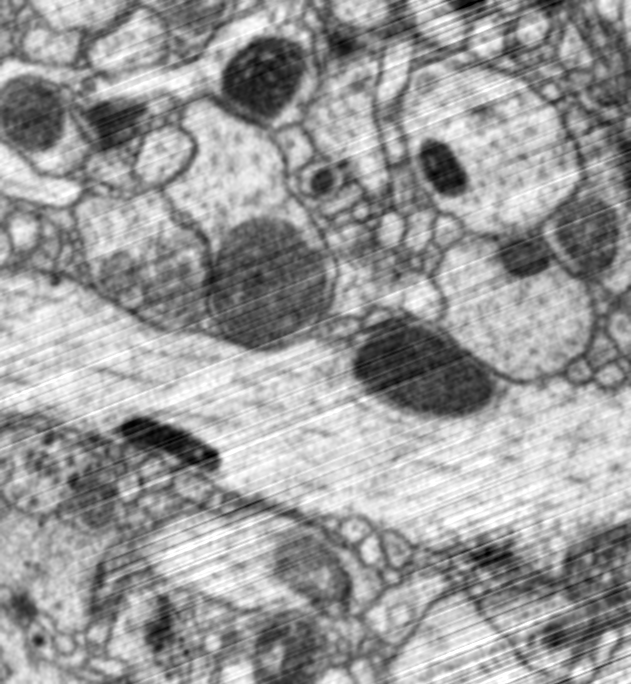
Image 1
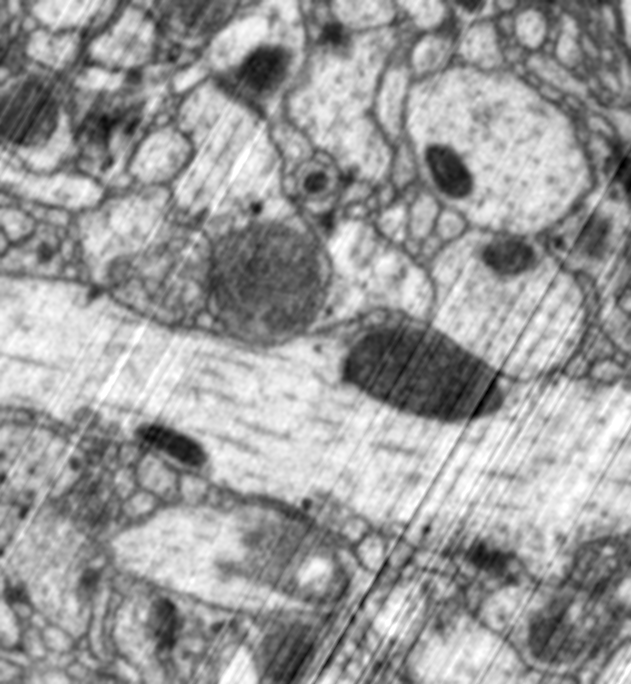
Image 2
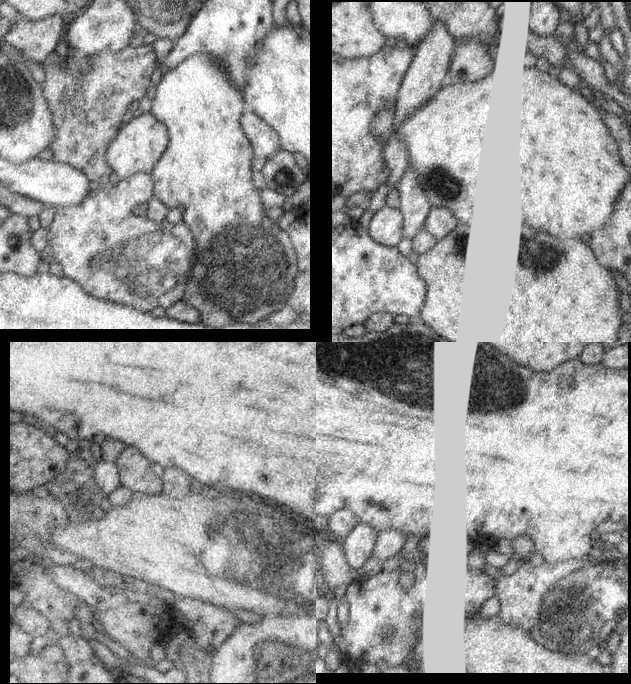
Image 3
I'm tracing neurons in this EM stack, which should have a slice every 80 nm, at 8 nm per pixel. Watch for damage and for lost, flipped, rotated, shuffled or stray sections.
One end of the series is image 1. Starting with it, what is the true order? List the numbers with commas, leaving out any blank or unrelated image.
1, 2, 3

